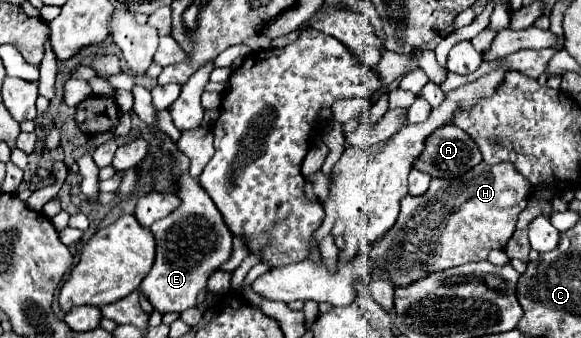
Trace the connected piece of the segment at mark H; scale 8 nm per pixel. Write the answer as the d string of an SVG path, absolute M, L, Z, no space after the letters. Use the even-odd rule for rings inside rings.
M481 162L473 170L463 174L461 178L433 180L425 194L405 196L401 200L399 220L385 234L385 238L381 238L369 248L367 246L363 248L365 250L363 256L367 256L367 262L371 268L369 278L389 278L395 284L409 284L431 272L461 266L471 260L487 260L489 250L507 246L509 238L515 232L517 216L525 210L531 192L533 190L529 180L523 174L519 174L513 166L509 166L509 162L501 162L495 166Z

